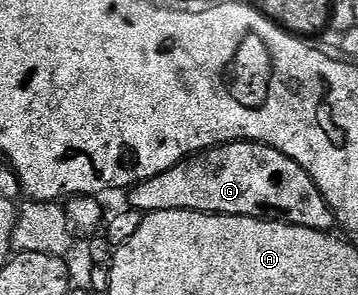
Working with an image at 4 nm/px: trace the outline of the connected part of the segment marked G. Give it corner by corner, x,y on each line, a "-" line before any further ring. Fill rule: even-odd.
233,140
230,144
218,144
214,148
205,148
186,159
176,162
164,174
148,178
129,189
129,207
143,214
160,210
188,210
189,212
206,212
210,216
247,216
261,220
283,220
285,224
304,226
308,230
320,230
333,233
336,228
332,206
320,194
320,186
312,182
308,170
300,166
288,154
276,150
267,144
257,144
255,140

